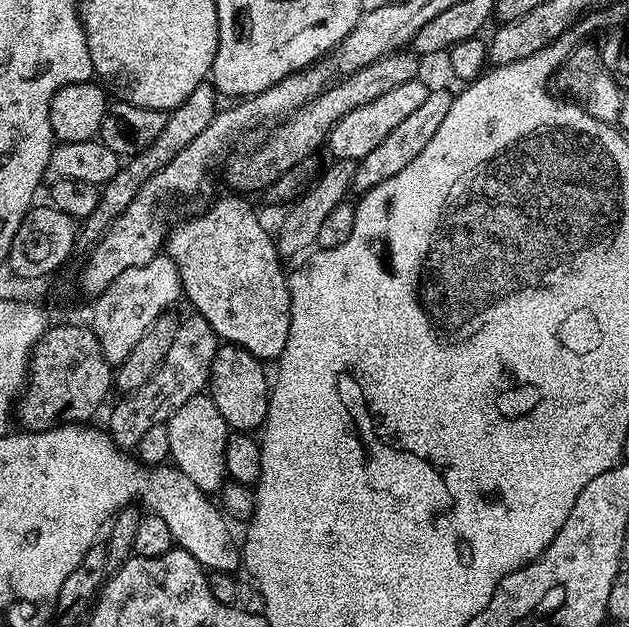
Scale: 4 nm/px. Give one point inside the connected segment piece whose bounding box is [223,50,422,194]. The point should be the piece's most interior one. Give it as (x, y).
(295, 138)

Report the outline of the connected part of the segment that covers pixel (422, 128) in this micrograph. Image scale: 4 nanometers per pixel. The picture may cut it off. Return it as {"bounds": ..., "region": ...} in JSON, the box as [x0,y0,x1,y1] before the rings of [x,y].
{"bounds":[351,91,453,196],"region":[[[429,91],[426,102],[422,102],[422,106],[415,108],[403,120],[402,126],[390,130],[390,134],[386,134],[386,138],[376,149],[370,150],[365,158],[357,161],[351,191],[355,195],[361,196],[374,186],[386,182],[386,178],[394,178],[394,174],[402,174],[402,170],[406,170],[406,166],[410,166],[410,162],[414,162],[414,158],[418,158],[418,154],[422,154],[422,149],[430,143],[430,138],[434,138],[438,126],[442,126],[446,114],[450,114],[453,99],[451,91],[449,93]]]}

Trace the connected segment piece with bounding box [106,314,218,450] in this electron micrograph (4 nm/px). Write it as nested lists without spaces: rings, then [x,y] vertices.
[[[189,314],[185,320],[181,319],[176,326],[174,343],[166,358],[162,358],[162,366],[140,387],[131,393],[108,416],[106,431],[112,441],[125,450],[135,450],[138,442],[153,426],[167,424],[169,418],[177,412],[190,398],[201,395],[208,383],[208,375],[212,372],[214,354],[218,347],[218,337],[206,322],[206,318]]]

